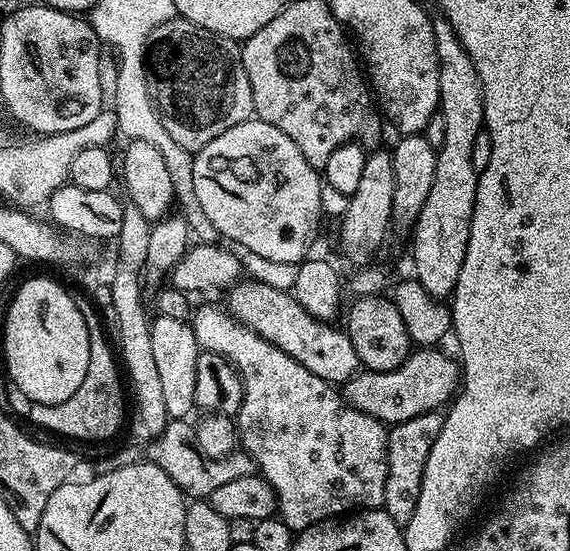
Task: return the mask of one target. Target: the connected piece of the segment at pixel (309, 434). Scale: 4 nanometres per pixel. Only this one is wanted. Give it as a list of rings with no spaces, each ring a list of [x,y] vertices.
[[[202,305],[193,310],[192,324],[196,331],[196,339],[199,346],[207,353],[215,353],[228,361],[233,369],[238,373],[238,378],[242,381],[242,402],[236,414],[236,437],[240,442],[241,452],[244,452],[253,459],[257,472],[272,487],[272,491],[278,500],[277,516],[281,517],[284,524],[292,530],[301,531],[303,529],[313,529],[322,521],[341,518],[355,511],[378,511],[382,509],[384,503],[384,483],[388,475],[388,455],[386,454],[387,426],[382,422],[372,419],[372,415],[364,415],[364,411],[356,411],[346,402],[345,397],[331,382],[320,379],[320,375],[312,375],[308,367],[296,363],[292,355],[280,351],[268,339],[261,337],[256,331],[252,331],[247,325],[242,325],[225,308],[218,305]]]

